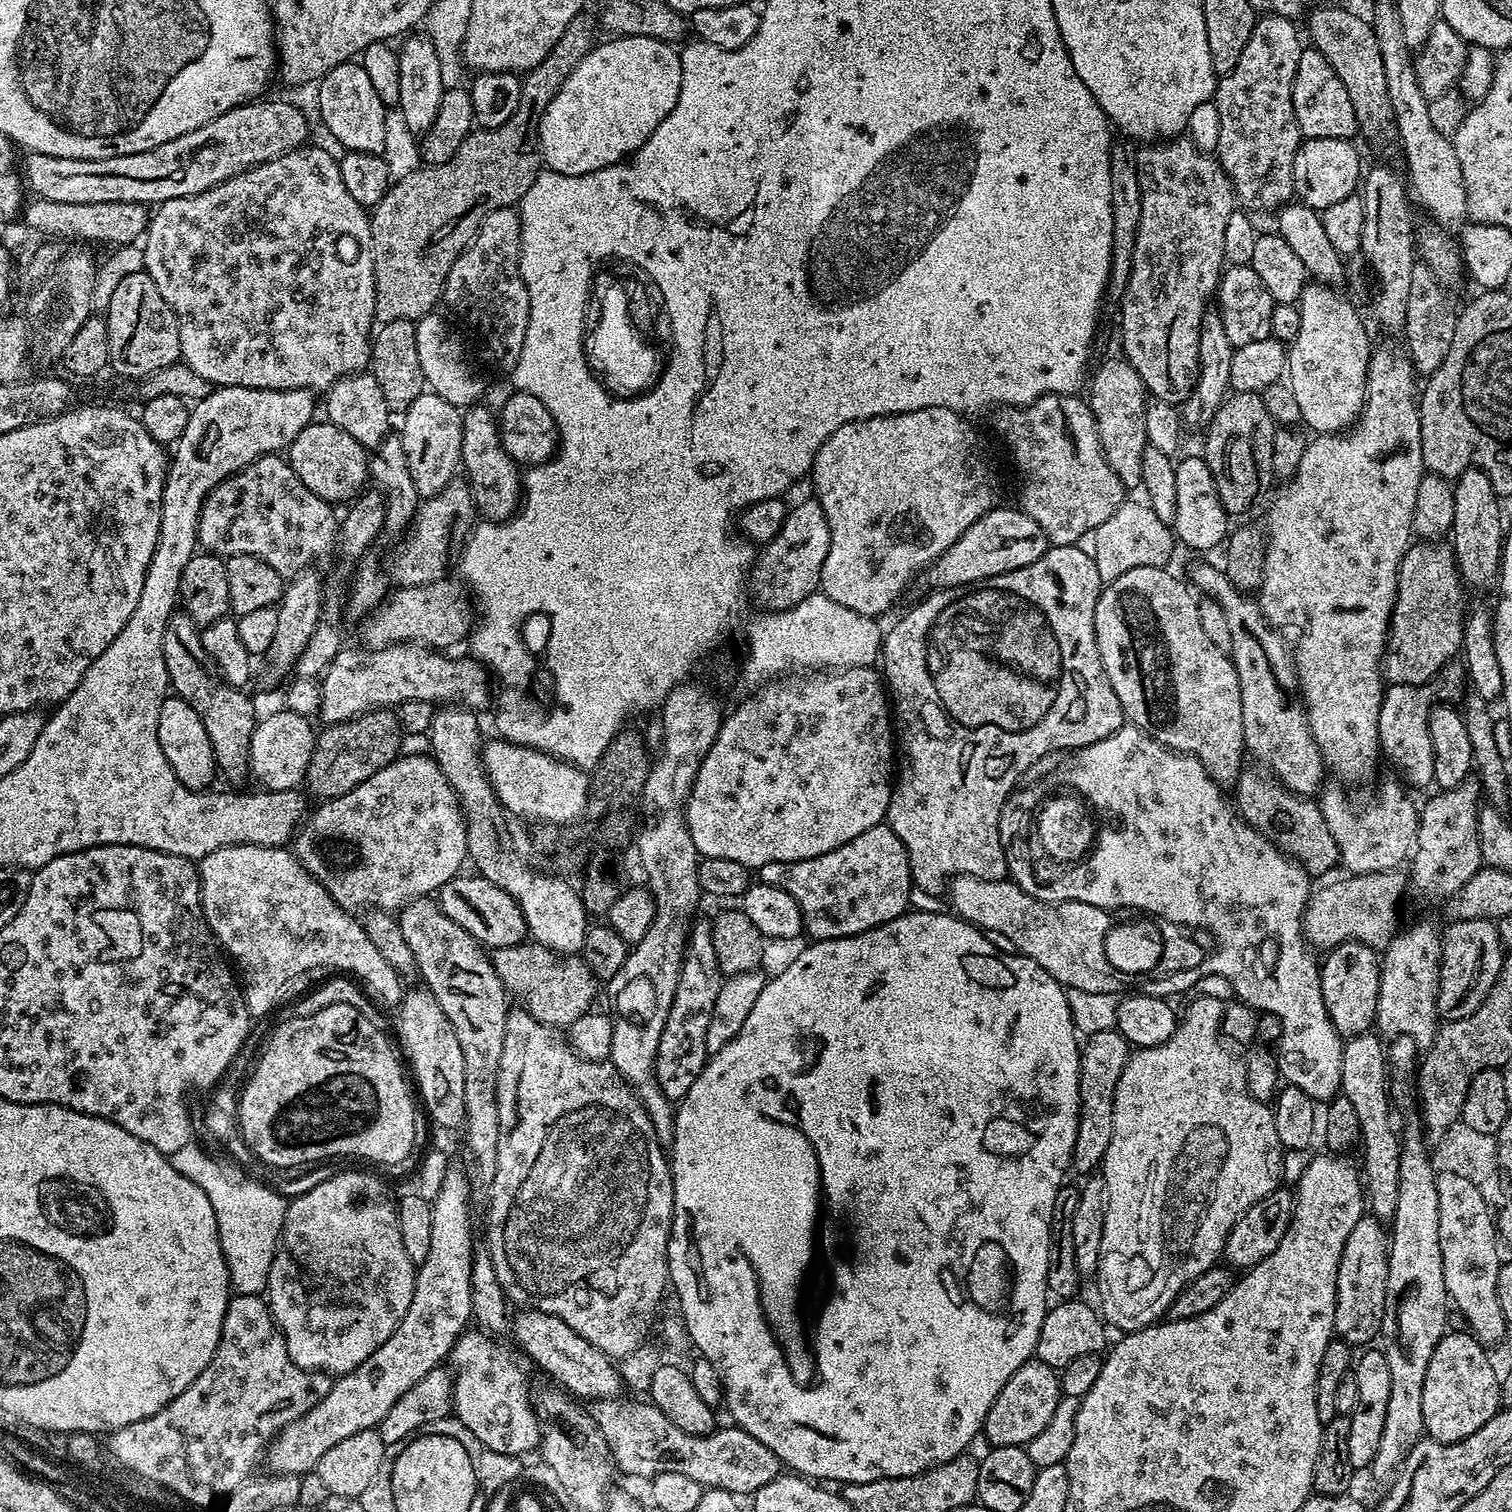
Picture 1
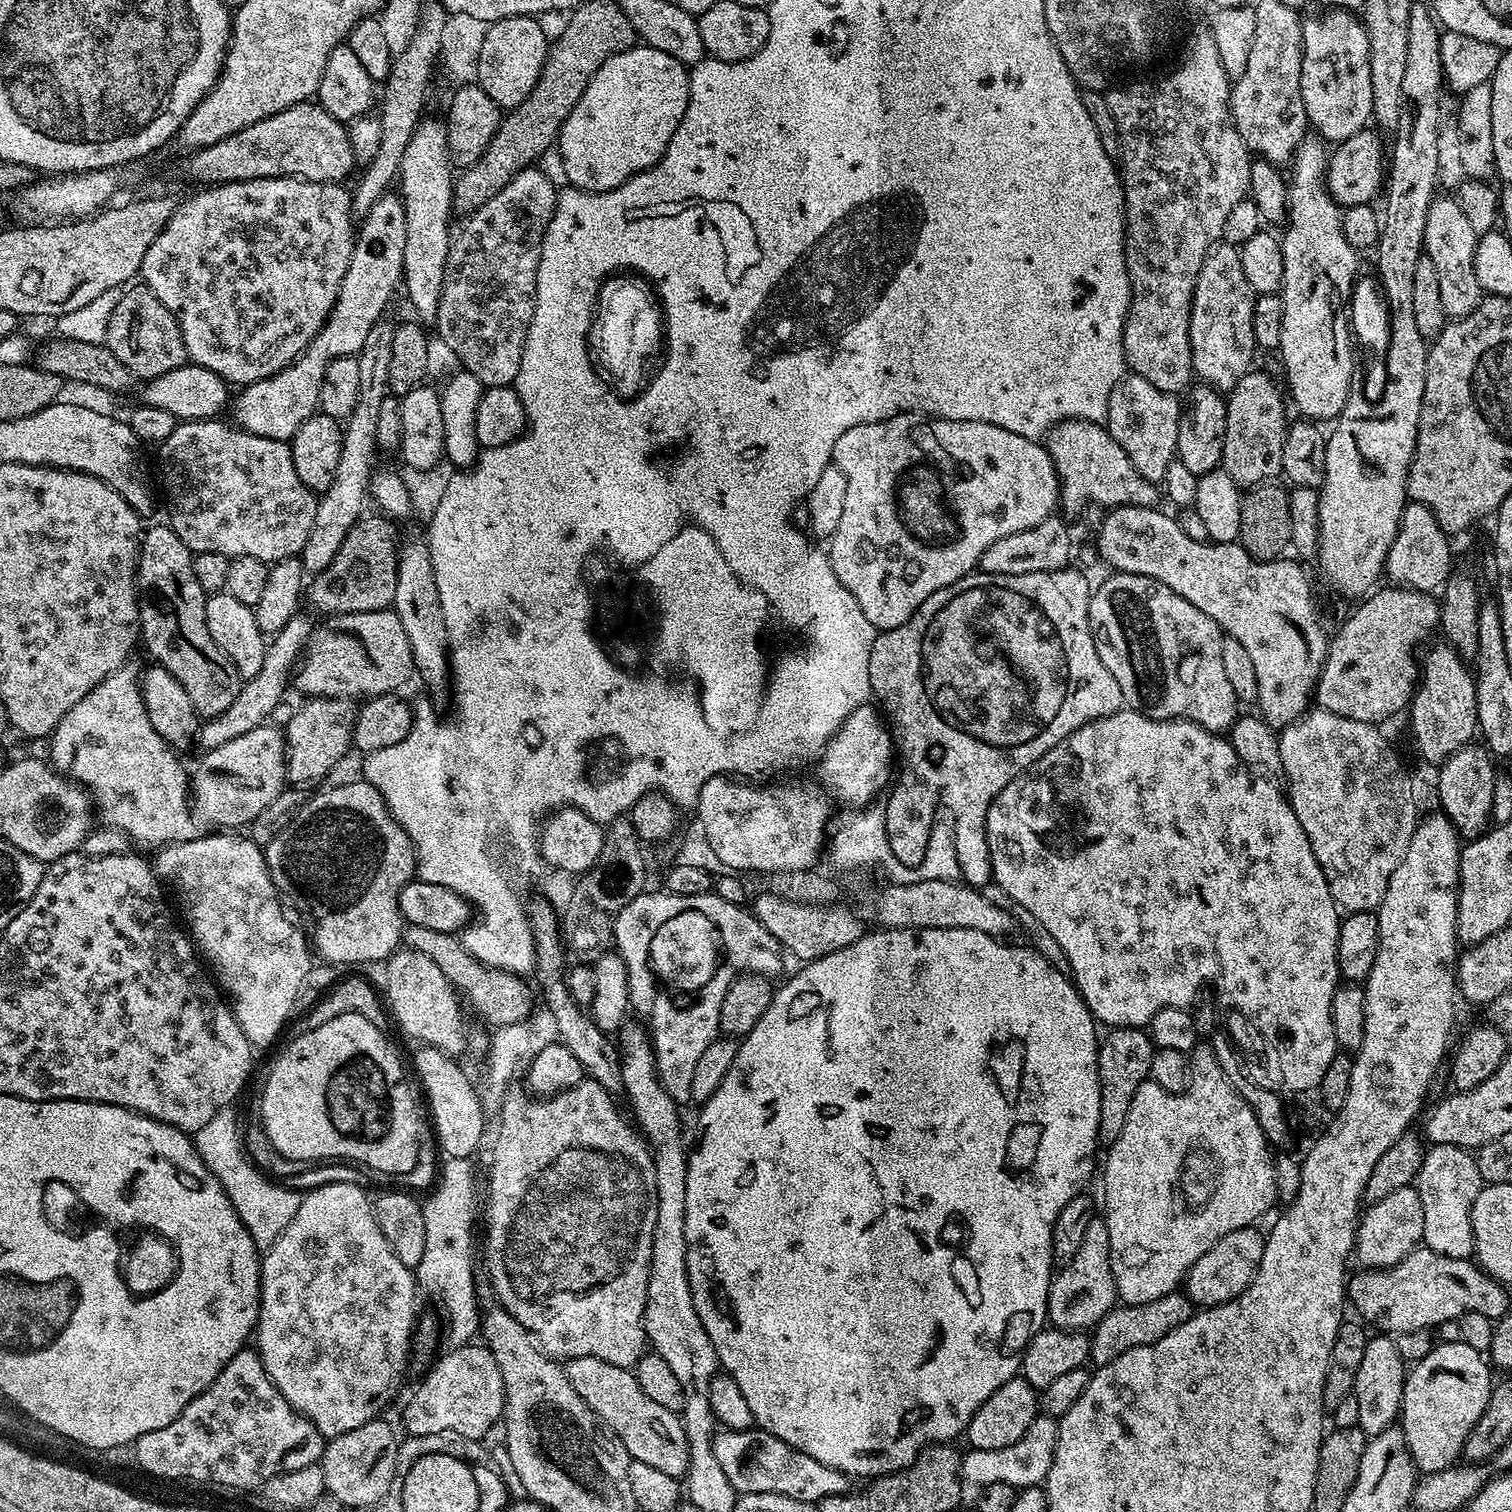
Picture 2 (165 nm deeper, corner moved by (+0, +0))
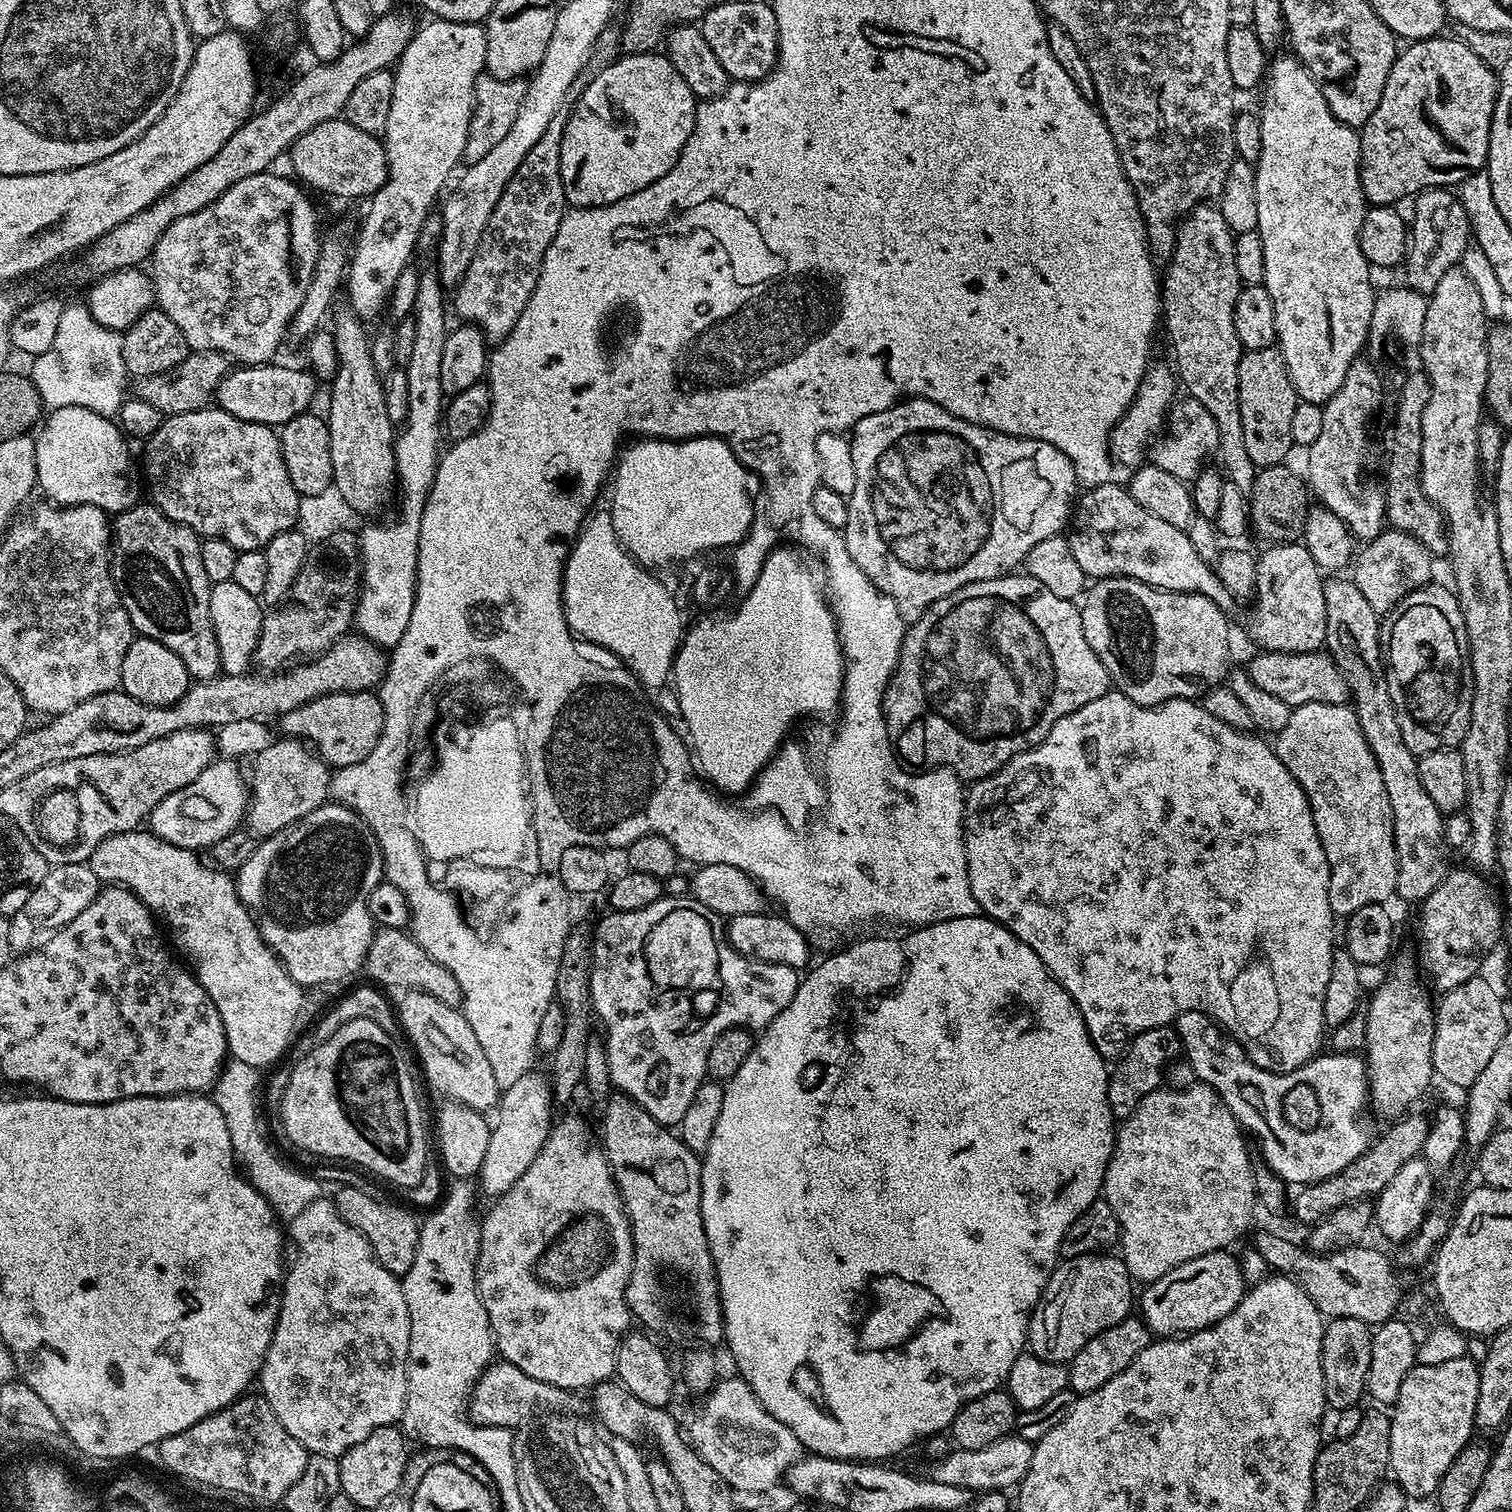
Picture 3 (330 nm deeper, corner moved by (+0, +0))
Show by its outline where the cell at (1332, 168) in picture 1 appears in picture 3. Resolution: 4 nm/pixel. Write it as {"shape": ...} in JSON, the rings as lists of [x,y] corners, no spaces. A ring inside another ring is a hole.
{"shape":[[[1441,34],[1430,40],[1418,40],[1407,45],[1408,48],[1397,55],[1394,66],[1390,70],[1390,78],[1386,78],[1386,90],[1382,90],[1382,102],[1378,102],[1378,110],[1370,114],[1363,128],[1359,129],[1360,137],[1360,181],[1364,191],[1365,201],[1369,205],[1387,204],[1389,206],[1399,205],[1399,200],[1415,197],[1427,188],[1448,188],[1459,186],[1468,175],[1483,169],[1488,163],[1488,147],[1490,146],[1490,122],[1496,105],[1496,90],[1498,87],[1497,73],[1466,42],[1453,38],[1448,34]]]}

